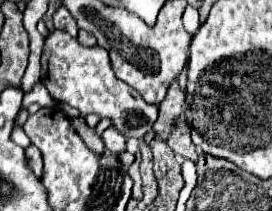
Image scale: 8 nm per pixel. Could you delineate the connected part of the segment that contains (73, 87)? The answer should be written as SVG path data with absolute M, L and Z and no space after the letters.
M55 29L45 39L45 47L43 47L45 61L53 49L61 49L61 53L59 53L59 59L63 63L61 79L47 81L47 67L45 67L43 75L41 75L41 83L49 89L49 93L55 101L75 107L83 117L89 113L95 113L99 119L109 119L113 123L113 127L117 127L117 131L121 131L121 135L125 135L125 139L131 139L131 137L141 139L141 137L145 137L147 131L151 131L151 127L157 119L157 105L145 103L145 99L141 99L141 95L137 95L127 83L121 83L121 79L117 79L113 65L109 63L109 53L103 47L99 47L99 45L83 47L69 33Z

